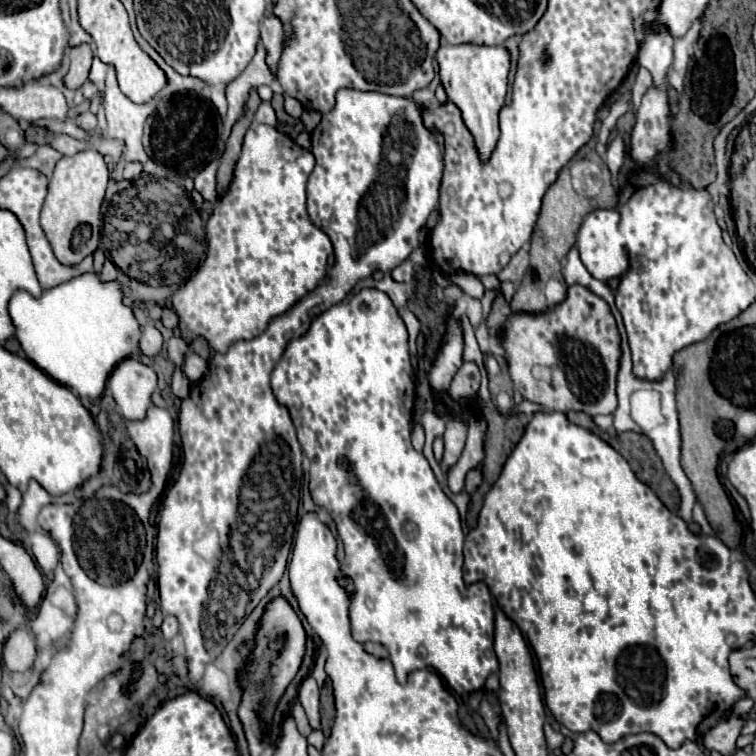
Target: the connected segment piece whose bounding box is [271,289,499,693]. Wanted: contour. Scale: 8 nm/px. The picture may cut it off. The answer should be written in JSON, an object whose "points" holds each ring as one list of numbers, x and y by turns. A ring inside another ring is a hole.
{"points":[[361,289,349,301,337,303,317,317,313,317,309,329,305,335,293,339,287,343,281,361,271,373,271,387,273,393,279,401,279,405,287,407,291,413,295,429,299,429,299,441,303,447,303,453,311,459,311,471,309,471,309,491,313,501,323,507,329,517,333,519,337,533,345,545,345,559,341,563,341,571,349,575,355,583,355,595,351,597,351,629,353,637,359,643,365,641,375,641,387,647,389,659,393,661,397,679,405,683,407,675,415,669,427,669,433,667,445,681,447,685,455,691,477,691,483,689,485,679,499,669,495,651,493,651,493,625,495,625,495,613,493,613,493,599,485,583,475,583,475,585,465,585,463,581,463,531,461,531,461,521,457,507,449,501,449,497,443,493,439,487,427,459,423,453,415,451,411,445,411,417,413,417,413,401,415,401,415,383,413,383,413,367,409,363,409,345,407,345,407,329,403,319,399,317,393,301,389,299,387,293,379,289]]}

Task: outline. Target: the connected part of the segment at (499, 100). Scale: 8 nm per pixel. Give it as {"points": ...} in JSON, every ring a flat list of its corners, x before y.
{"points":[[443,43,437,51,441,67,441,81,447,97,463,111,463,121,477,141,481,159,489,159,493,145,497,143,497,113,505,103,507,75,509,75,509,53,505,47,483,47,483,45,449,45]]}

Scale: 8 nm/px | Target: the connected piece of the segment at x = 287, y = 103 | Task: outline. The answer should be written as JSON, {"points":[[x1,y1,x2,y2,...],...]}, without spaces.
{"points":[[286,96,284,99,284,109,285,111,295,118,300,118,303,112,302,104,295,98]]}

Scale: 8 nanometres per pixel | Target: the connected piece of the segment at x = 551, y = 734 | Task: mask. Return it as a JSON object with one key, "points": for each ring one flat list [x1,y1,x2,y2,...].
{"points":[[549,723,545,725,545,735,547,735,547,745,549,745,551,751,557,749,557,747,561,747,561,743,563,743,563,735,557,733]]}

